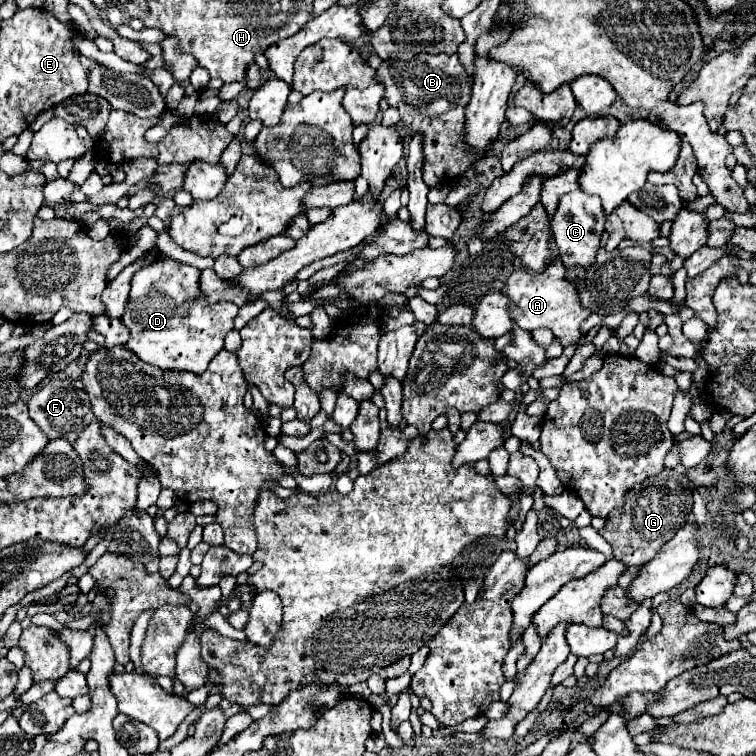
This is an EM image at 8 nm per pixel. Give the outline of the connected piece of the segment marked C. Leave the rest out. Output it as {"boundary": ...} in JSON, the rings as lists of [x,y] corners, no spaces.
{"boundary":[[[583,190],[565,194],[559,200],[555,216],[551,218],[551,230],[565,268],[571,272],[575,272],[577,268],[587,272],[591,266],[595,266],[595,256],[601,250],[601,236],[605,232],[605,212],[601,208],[601,200],[597,196],[585,194]]]}

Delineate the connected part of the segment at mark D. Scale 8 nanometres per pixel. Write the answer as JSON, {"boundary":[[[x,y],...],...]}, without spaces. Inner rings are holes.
{"boundary":[[[163,256],[133,276],[127,312],[123,314],[123,322],[131,330],[131,338],[125,346],[131,348],[131,352],[135,352],[143,362],[161,370],[187,370],[203,374],[213,356],[223,348],[223,338],[233,328],[239,308],[233,302],[209,306],[199,292],[200,273],[195,267]],[[193,296],[199,300],[189,306],[186,301]]]}

